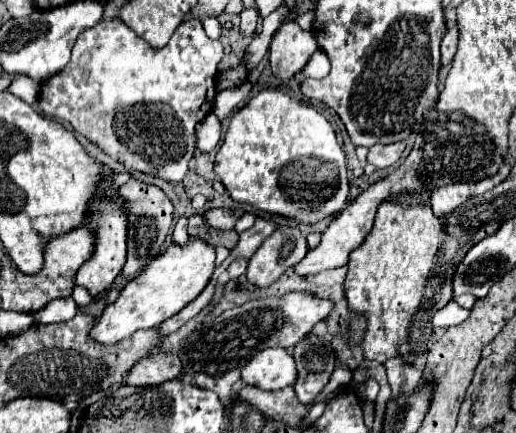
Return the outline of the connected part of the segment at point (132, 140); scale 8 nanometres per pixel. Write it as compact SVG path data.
M194 17L182 21L172 39L158 51L120 19L100 21L92 29L80 33L70 63L42 83L40 109L52 119L70 121L78 133L86 135L96 147L126 165L128 171L142 171L166 181L182 181L188 171L188 161L196 151L194 127L214 107L214 77L222 55L222 43L208 39L202 21Z

